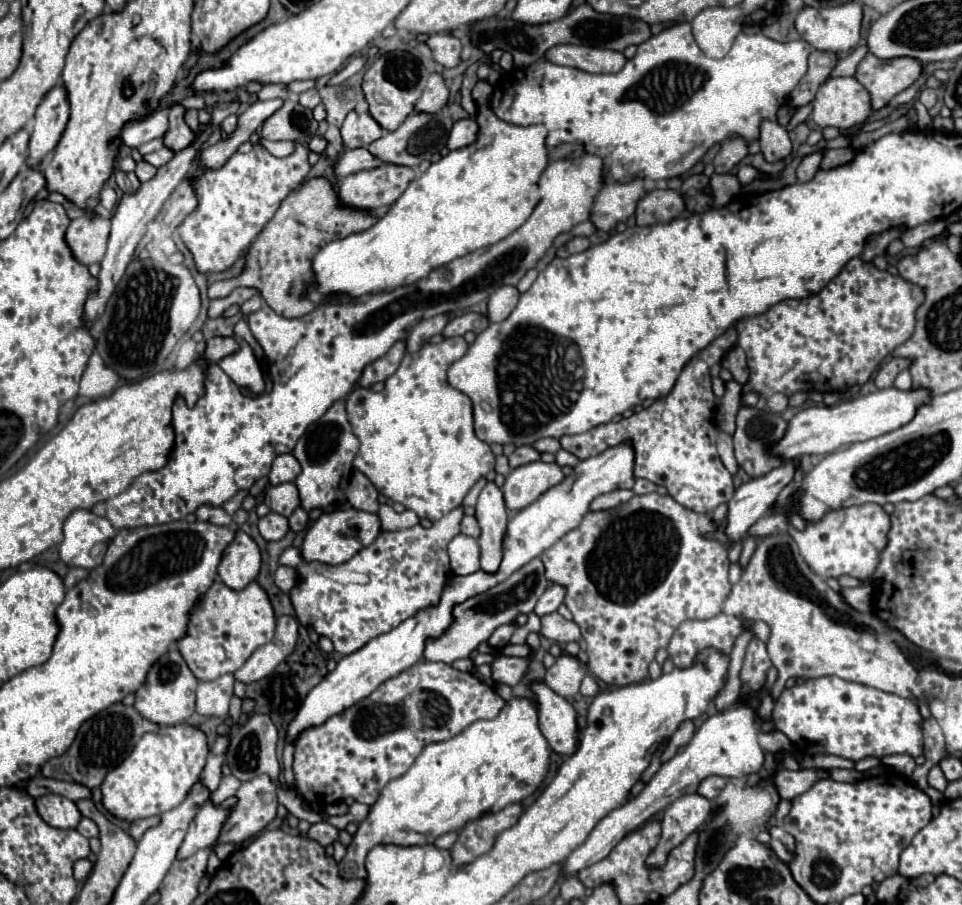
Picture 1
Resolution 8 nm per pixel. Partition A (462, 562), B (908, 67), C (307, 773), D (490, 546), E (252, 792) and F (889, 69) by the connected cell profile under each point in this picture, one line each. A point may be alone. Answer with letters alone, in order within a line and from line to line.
A
B F
C
D
E

